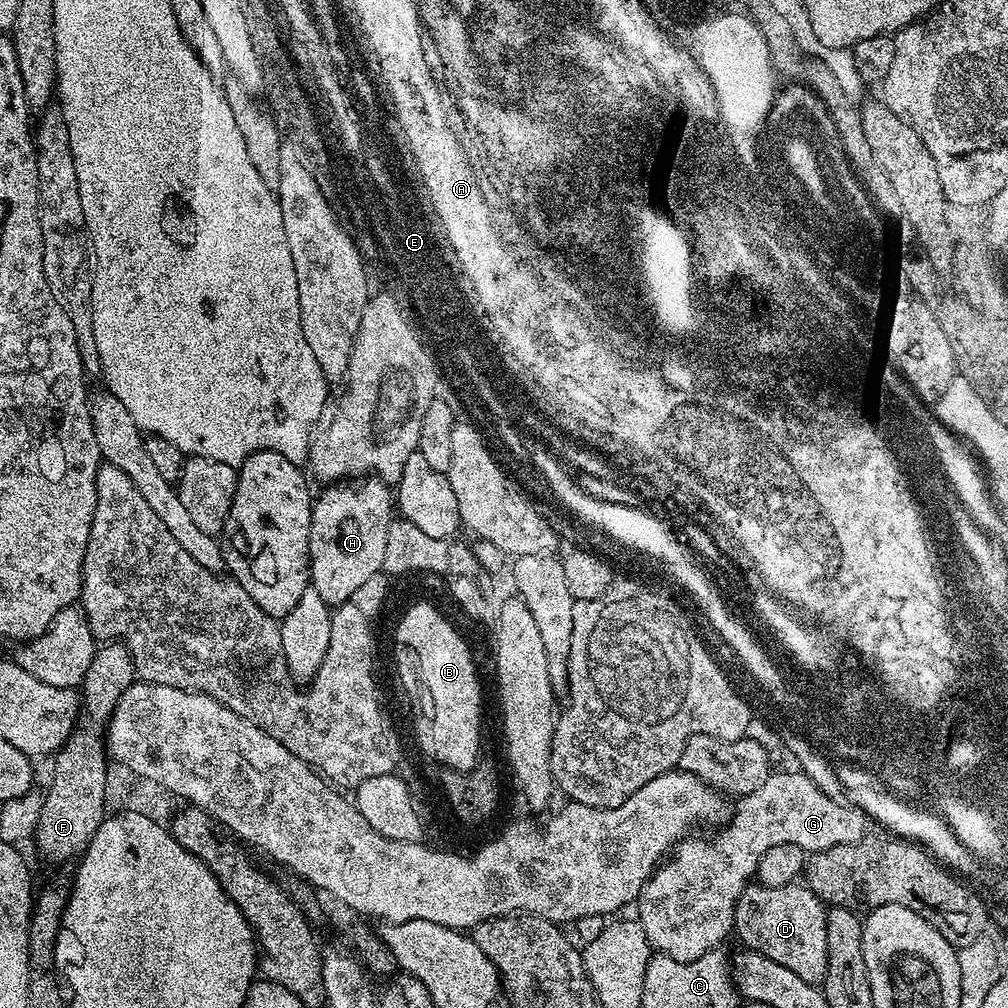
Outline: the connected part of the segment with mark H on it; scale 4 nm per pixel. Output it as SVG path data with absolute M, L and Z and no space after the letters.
M360 478L355 482L337 482L323 489L324 493L319 493L318 499L312 506L312 517L310 518L310 546L308 547L308 574L310 577L310 586L315 589L318 594L322 594L322 598L329 606L339 606L351 601L354 590L358 590L358 586L363 586L372 575L378 574L384 566L386 558L386 542L390 534L390 526L394 519L394 492L389 485L385 484L379 478Z

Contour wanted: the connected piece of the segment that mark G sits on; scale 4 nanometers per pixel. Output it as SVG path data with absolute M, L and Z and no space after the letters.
M800 770L794 772L769 773L769 776L753 794L737 799L731 816L720 828L718 836L714 838L687 837L674 847L671 854L659 868L652 873L651 878L644 884L636 901L637 920L646 931L648 944L658 951L672 958L676 962L696 961L711 951L715 951L720 942L733 933L734 910L742 890L753 879L758 861L766 850L783 843L798 846L805 853L820 852L832 846L844 846L865 839L864 822L866 815L860 808L855 808L847 802L834 800Z

